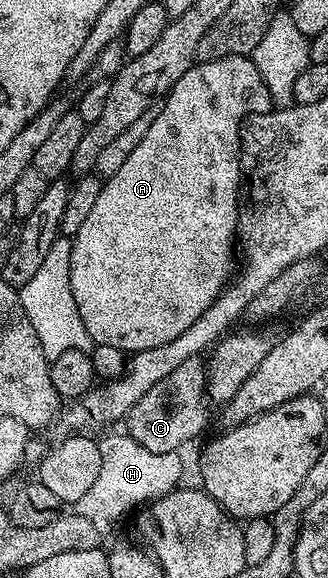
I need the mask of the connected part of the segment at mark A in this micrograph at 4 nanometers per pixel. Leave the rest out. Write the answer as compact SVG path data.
M250 56L226 57L212 61L200 61L192 65L175 86L162 98L157 119L149 126L149 131L137 143L137 148L125 159L124 165L117 170L117 175L106 178L101 187L101 195L97 195L97 203L89 210L85 223L81 223L81 231L71 238L71 258L69 259L69 287L73 291L73 299L77 303L77 311L81 315L81 323L85 323L85 331L89 331L95 345L117 347L125 355L149 351L153 347L161 347L161 343L169 343L177 339L192 323L197 323L205 311L209 311L217 295L226 289L233 277L231 260L235 257L235 149L239 146L239 137L235 134L235 121L239 121L239 113L247 113L247 109L272 108L271 96L261 79L261 71L251 62Z

